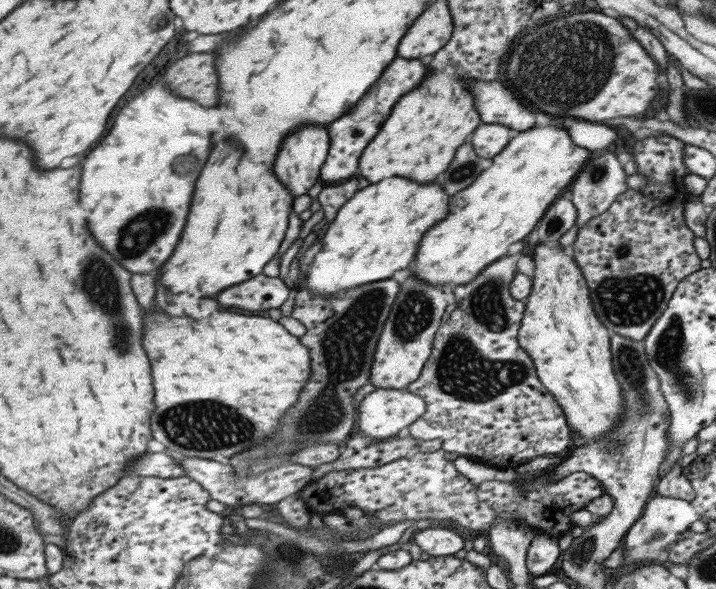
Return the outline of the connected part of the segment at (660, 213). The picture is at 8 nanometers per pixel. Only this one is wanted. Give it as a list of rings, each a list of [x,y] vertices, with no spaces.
[[[665,133],[635,142],[636,174],[646,179],[647,183],[638,189],[630,184],[615,197],[607,210],[587,220],[577,229],[572,244],[572,258],[583,274],[595,316],[609,332],[631,340],[642,341],[645,338],[653,322],[665,310],[675,287],[683,278],[700,268],[700,259],[693,247],[694,235],[683,220],[683,205],[689,195],[683,185],[683,178],[690,174],[683,165],[683,152],[684,143]]]

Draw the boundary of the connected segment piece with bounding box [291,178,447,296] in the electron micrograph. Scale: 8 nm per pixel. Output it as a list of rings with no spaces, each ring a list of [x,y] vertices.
[[[383,178],[377,184],[369,184],[363,190],[355,192],[345,204],[343,210],[337,210],[337,216],[331,220],[323,238],[314,240],[299,258],[299,276],[297,282],[291,286],[291,289],[305,288],[313,296],[333,296],[333,292],[339,290],[349,290],[361,284],[377,282],[391,278],[395,270],[407,268],[407,264],[413,260],[415,246],[421,238],[421,234],[435,224],[439,218],[443,218],[447,208],[447,196],[439,186],[427,184],[427,186],[417,186],[415,182],[409,182],[405,178]]]

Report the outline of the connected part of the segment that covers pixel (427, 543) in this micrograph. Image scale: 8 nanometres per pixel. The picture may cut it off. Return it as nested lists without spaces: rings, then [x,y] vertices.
[[[444,527],[419,530],[413,536],[413,543],[429,556],[451,556],[463,548],[464,539]]]

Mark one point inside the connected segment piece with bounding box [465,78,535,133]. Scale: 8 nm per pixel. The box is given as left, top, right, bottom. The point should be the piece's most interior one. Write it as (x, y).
(495, 105)

